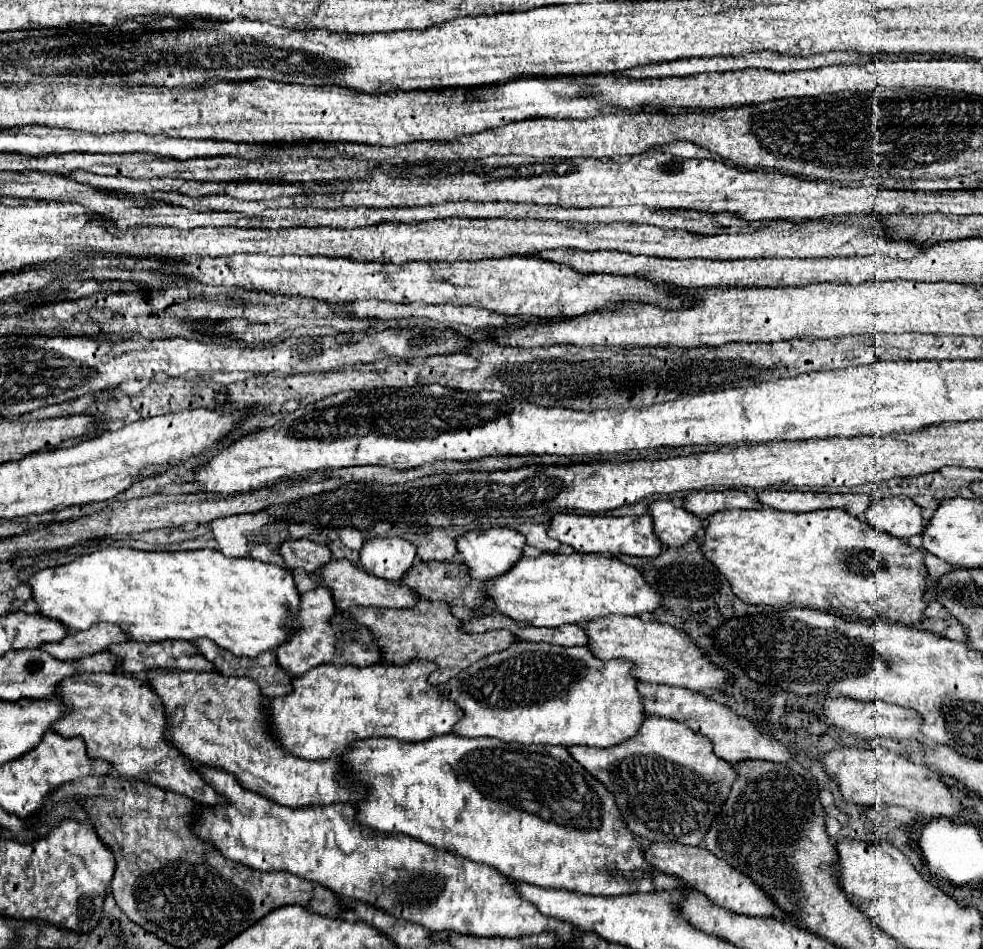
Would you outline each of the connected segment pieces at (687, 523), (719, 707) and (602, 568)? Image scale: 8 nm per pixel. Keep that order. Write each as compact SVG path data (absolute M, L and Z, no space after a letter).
M657 500L649 504L649 514L653 516L659 540L667 546L685 546L699 530L703 530L701 518L685 508L677 508L671 500Z
M641 682L637 688L645 702L645 712L649 716L665 716L665 718L687 724L695 732L707 736L715 746L715 754L729 760L731 764L737 764L741 760L767 760L767 762L777 762L777 764L789 764L795 760L795 756L789 752L785 744L781 744L779 740L767 734L761 734L749 718L735 714L729 706L717 700L709 700L703 694L695 694L687 688L675 688L675 686Z
M573 552L569 556L563 554L541 554L539 558L525 556L525 560L519 560L519 566L511 568L507 576L487 582L487 596L495 602L495 608L505 616L511 616L525 624L549 628L557 628L563 624L587 624L595 618L603 618L609 614L623 614L623 616L651 614L663 604L663 596L633 566L623 564L617 558L579 552Z

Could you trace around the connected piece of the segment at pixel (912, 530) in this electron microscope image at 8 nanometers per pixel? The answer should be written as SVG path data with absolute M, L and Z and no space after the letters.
M903 494L875 500L867 510L867 522L897 538L917 536L925 530L921 506Z

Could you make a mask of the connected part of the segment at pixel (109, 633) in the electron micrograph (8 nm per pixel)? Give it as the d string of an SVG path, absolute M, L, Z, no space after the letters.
M95 624L85 632L69 632L61 642L43 644L41 648L59 660L79 660L97 652L107 652L111 644L129 642L131 636L117 624Z

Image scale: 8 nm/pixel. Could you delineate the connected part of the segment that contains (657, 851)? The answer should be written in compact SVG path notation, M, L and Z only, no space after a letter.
M651 844L645 850L647 862L651 862L657 870L663 874L679 878L687 888L693 888L707 898L711 898L715 904L721 908L747 914L747 916L775 916L775 918L785 918L789 920L767 896L759 886L753 884L751 878L743 876L741 872L735 872L727 862L719 860L715 854L711 854L703 846L683 846L683 844Z

